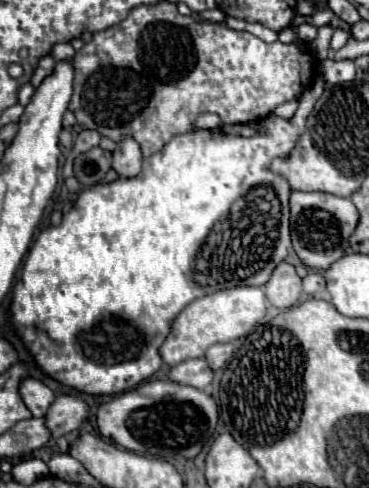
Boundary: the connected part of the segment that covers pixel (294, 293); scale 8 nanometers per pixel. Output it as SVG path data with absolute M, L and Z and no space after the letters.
M280 262L276 266L274 274L270 276L268 284L264 286L268 302L280 310L292 308L302 298L302 284L300 282L302 280L298 278L294 266Z

